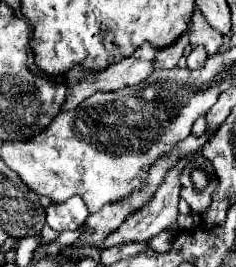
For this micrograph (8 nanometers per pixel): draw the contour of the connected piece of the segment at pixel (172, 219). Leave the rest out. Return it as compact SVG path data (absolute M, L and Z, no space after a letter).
M189 157L181 159L181 161L167 173L165 183L163 183L163 187L157 189L155 197L153 197L141 211L129 215L129 217L125 219L123 227L119 227L119 231L113 231L111 235L107 235L107 239L103 241L103 247L99 247L99 249L107 249L107 247L131 243L131 241L135 241L135 243L137 243L137 241L149 241L149 239L153 239L153 237L155 237L157 233L161 233L161 231L179 233L179 227L177 227L177 215L179 215L179 211L177 211L177 201L179 201L179 191L181 191L179 175L181 175L183 167L187 165L187 159L189 159Z

